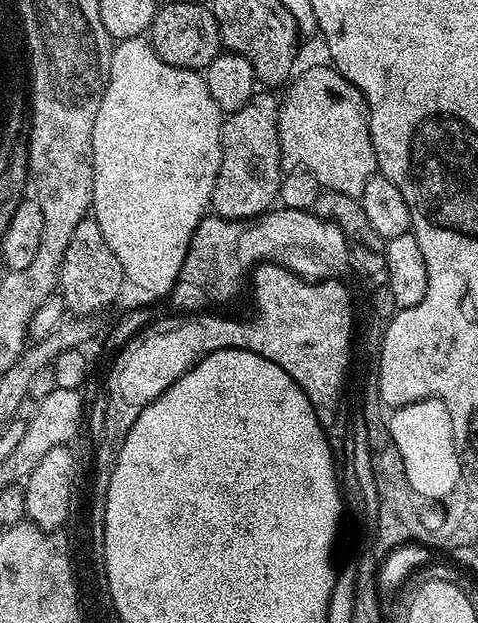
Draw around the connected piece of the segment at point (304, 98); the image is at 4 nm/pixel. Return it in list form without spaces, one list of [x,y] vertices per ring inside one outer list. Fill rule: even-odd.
[[[329,64],[326,65],[304,70],[291,83],[286,98],[281,98],[278,107],[278,138],[282,160],[287,166],[311,172],[323,190],[361,198],[364,183],[368,183],[368,179],[379,172],[378,156],[370,134],[370,108],[366,105],[366,96],[345,75]]]

